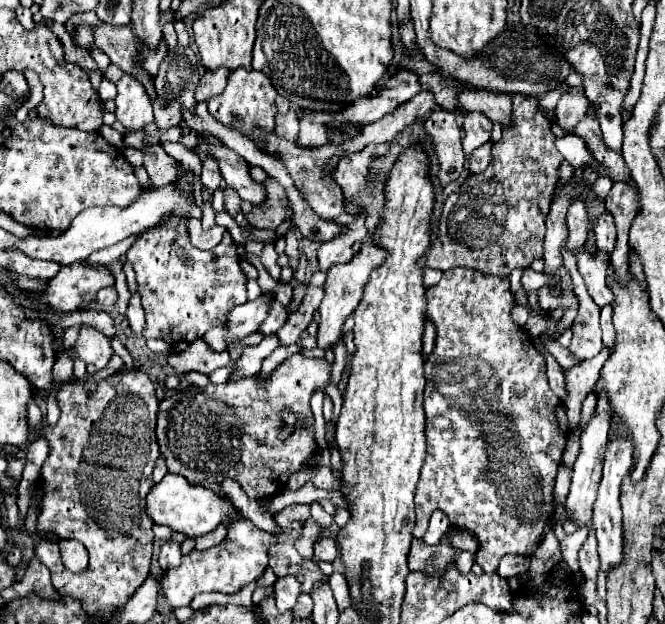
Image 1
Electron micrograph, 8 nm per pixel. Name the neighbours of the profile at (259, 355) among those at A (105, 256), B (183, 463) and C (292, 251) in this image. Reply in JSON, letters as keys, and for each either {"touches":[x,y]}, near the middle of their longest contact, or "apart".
{"A":"apart","B":{"touches":[244,377]},"C":"apart"}

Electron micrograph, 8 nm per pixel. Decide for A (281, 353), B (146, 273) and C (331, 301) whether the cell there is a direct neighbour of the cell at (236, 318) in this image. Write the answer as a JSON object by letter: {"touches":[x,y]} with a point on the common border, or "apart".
{"A":"apart","B":{"touches":[231,310]},"C":"apart"}

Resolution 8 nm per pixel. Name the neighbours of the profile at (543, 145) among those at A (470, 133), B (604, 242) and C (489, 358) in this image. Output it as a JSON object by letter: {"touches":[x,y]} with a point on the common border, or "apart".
{"A":{"touches":[457,188]},"B":"apart","C":{"touches":[476,269]}}

